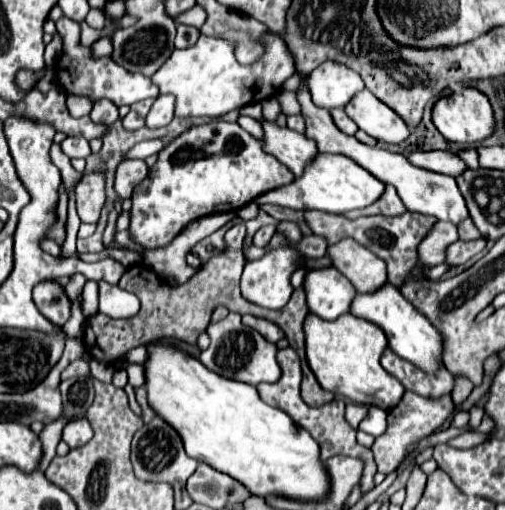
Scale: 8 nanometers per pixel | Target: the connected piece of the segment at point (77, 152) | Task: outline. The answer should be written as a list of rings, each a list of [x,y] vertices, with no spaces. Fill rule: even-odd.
[[[66,138],[62,144],[60,144],[62,152],[68,156],[68,158],[86,158],[90,156],[90,144],[86,138]]]

